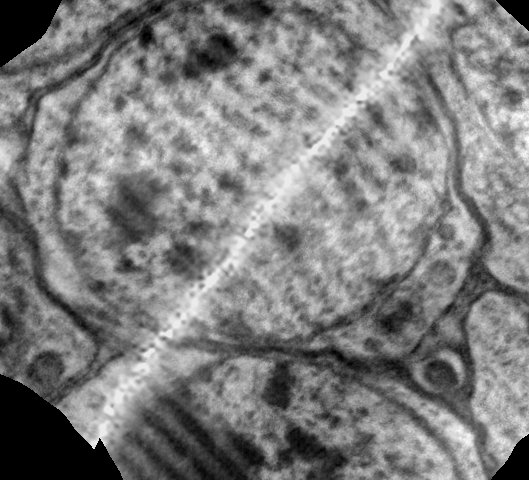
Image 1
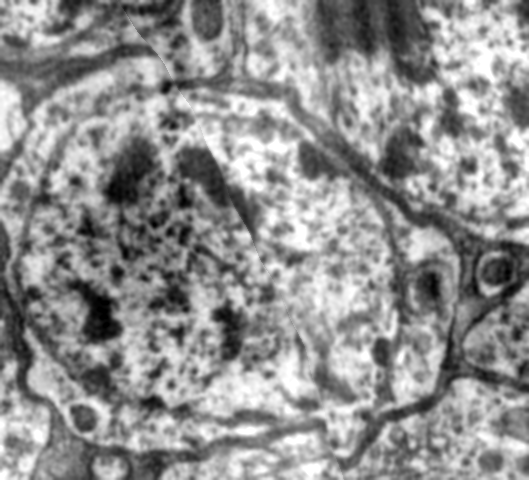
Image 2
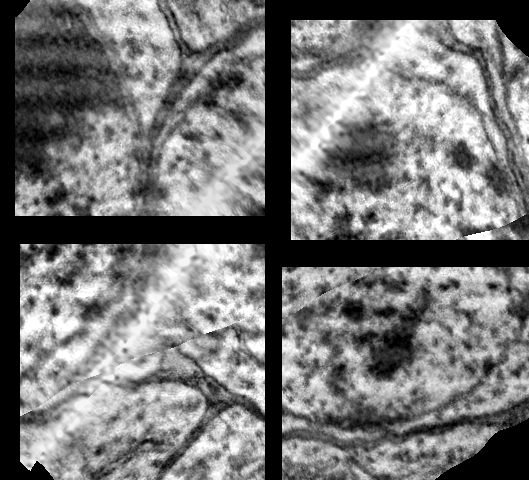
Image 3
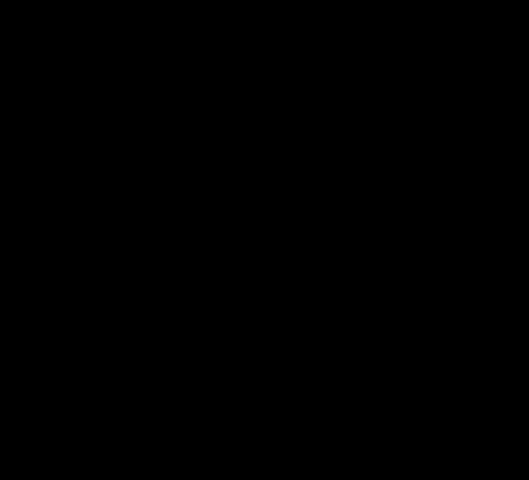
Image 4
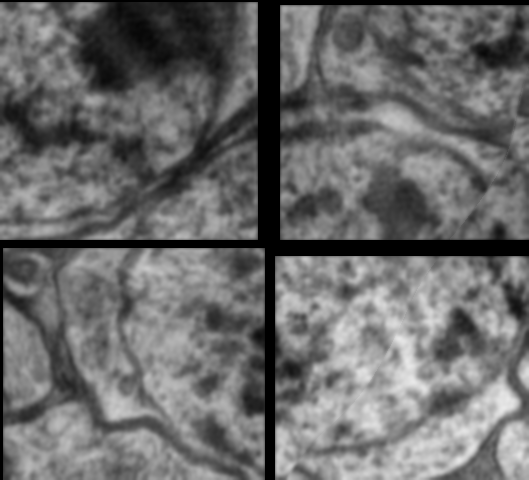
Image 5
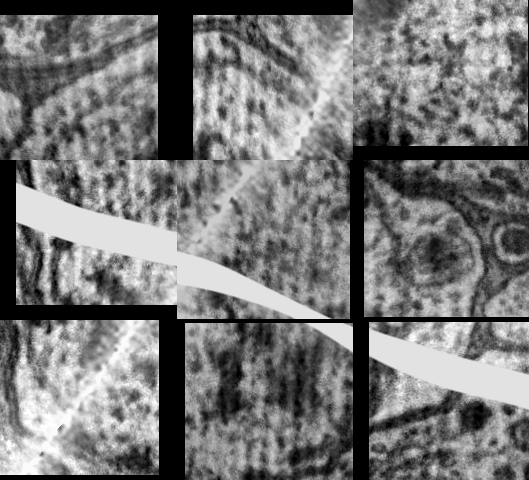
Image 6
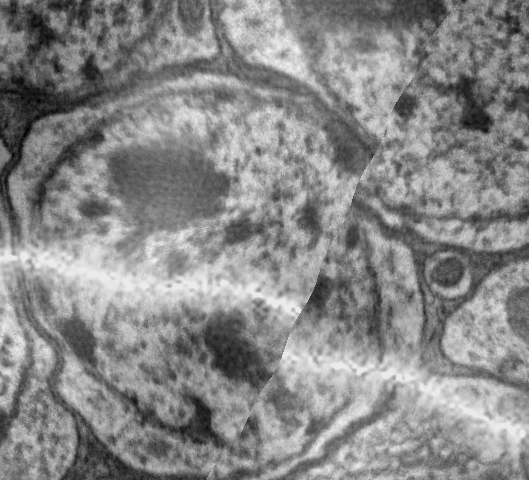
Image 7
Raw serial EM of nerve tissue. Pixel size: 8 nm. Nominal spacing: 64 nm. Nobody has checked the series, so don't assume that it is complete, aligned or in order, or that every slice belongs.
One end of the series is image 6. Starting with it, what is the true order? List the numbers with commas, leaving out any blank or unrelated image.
6, 2, 1, 5, 3, 7

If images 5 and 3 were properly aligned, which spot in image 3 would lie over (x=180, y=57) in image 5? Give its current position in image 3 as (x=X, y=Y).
(x=74, y=110)

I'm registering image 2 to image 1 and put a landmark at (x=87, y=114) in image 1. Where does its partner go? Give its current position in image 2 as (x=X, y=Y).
(x=38, y=218)

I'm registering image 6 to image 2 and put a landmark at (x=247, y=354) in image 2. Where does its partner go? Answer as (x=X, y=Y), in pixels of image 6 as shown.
(x=242, y=407)

